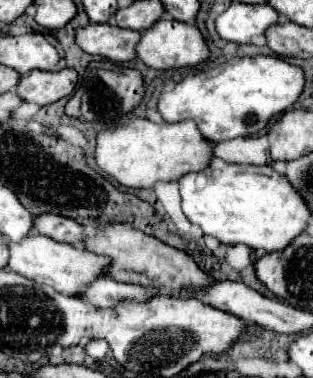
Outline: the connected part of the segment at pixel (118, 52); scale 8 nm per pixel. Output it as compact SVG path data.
M88 24L76 32L76 42L84 52L104 56L112 62L128 62L136 58L138 38L142 38L140 32L112 24Z

